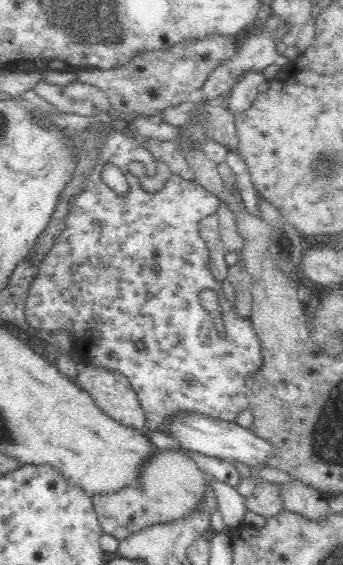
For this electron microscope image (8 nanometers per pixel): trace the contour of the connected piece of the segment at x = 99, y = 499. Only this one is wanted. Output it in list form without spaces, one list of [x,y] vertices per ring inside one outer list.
[[[157,449],[153,455],[142,465],[136,486],[127,486],[115,493],[100,493],[92,495],[91,499],[99,520],[102,532],[115,536],[119,541],[140,532],[146,527],[158,523],[171,523],[191,515],[201,505],[203,496],[207,491],[208,476],[196,462],[180,450]]]

